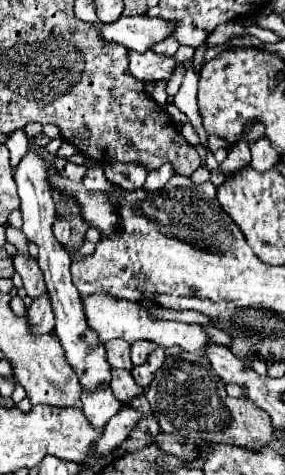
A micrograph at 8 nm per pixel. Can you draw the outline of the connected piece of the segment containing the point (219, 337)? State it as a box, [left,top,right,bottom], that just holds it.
[202,326,232,347]

